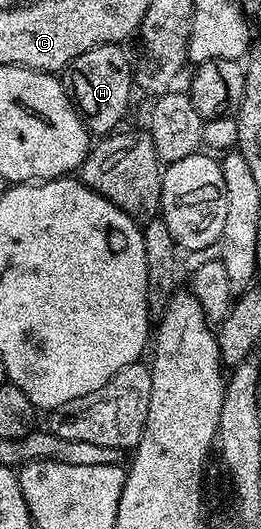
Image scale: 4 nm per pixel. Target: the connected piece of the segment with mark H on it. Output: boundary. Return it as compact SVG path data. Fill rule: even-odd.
M120 44L110 46L99 46L98 48L90 48L90 52L82 52L82 56L78 56L66 68L66 89L68 97L71 98L73 106L80 113L80 119L89 131L96 136L107 136L117 129L116 126L124 118L124 113L128 110L128 100L134 91L134 66L124 55L125 47Z

